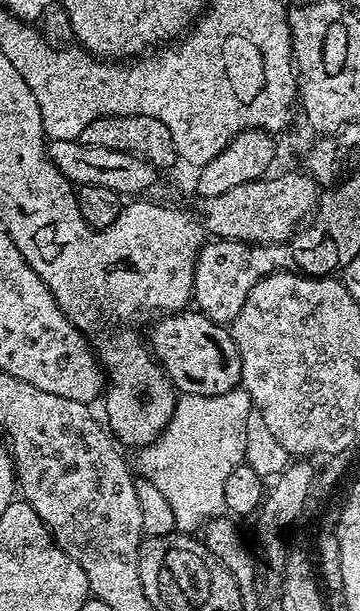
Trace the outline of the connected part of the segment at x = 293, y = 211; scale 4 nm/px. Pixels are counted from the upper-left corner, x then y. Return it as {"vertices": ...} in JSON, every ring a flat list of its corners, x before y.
{"vertices":[[293,170,290,174,277,174,274,178,271,178,272,176,257,178,253,182,229,188,222,195,204,199,200,203,202,205,201,214,199,213,200,221,206,231,217,240,254,244,288,242,302,223,314,213,319,201,318,179,308,172,298,170]]}

